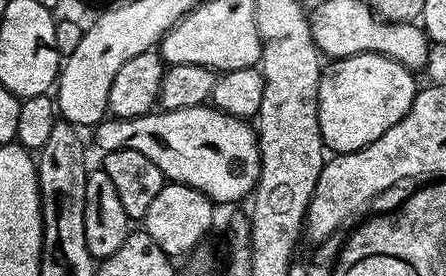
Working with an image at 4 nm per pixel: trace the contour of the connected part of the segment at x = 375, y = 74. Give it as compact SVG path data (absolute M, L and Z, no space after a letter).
M374 51L336 59L329 65L319 81L318 120L322 142L334 153L359 151L376 141L380 133L388 133L408 113L420 90L411 68Z

